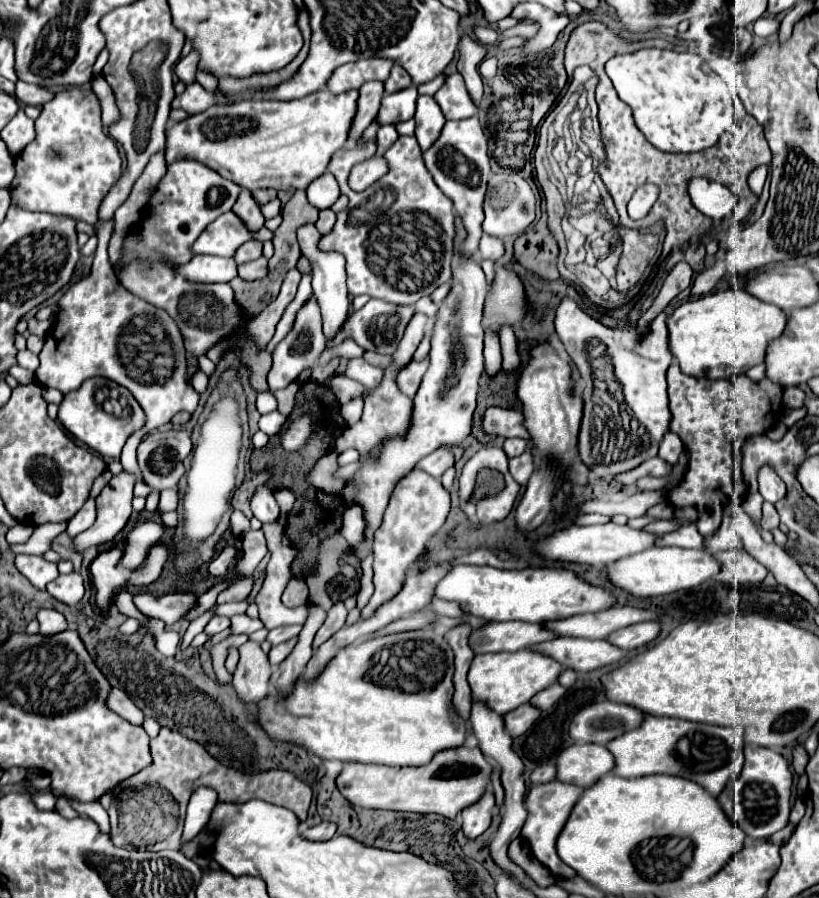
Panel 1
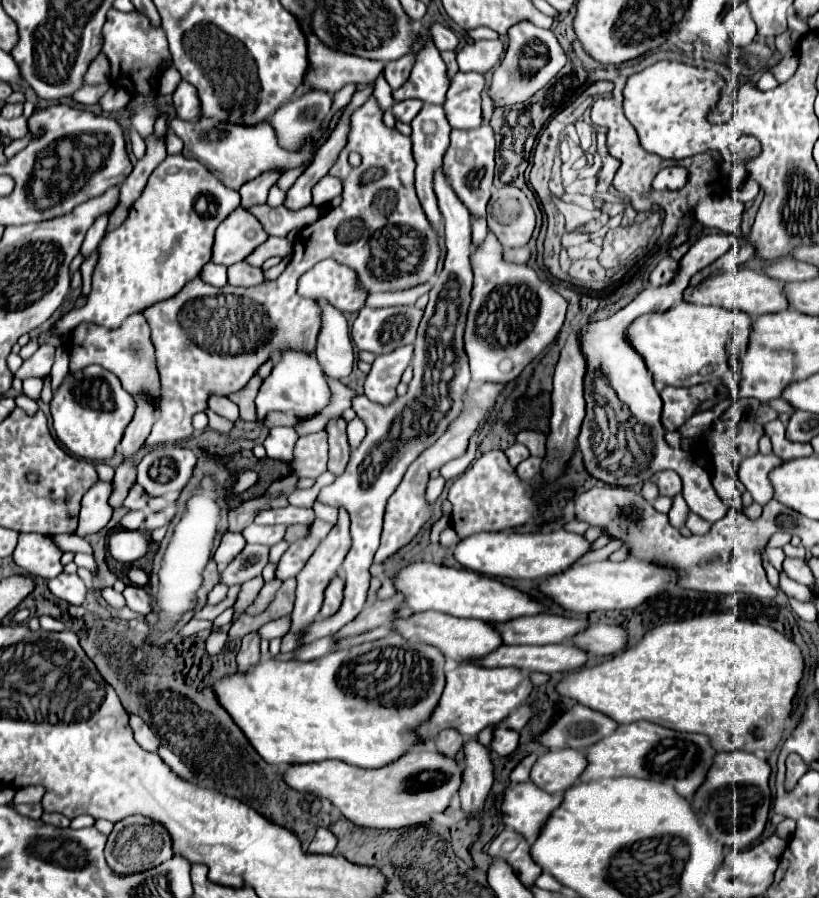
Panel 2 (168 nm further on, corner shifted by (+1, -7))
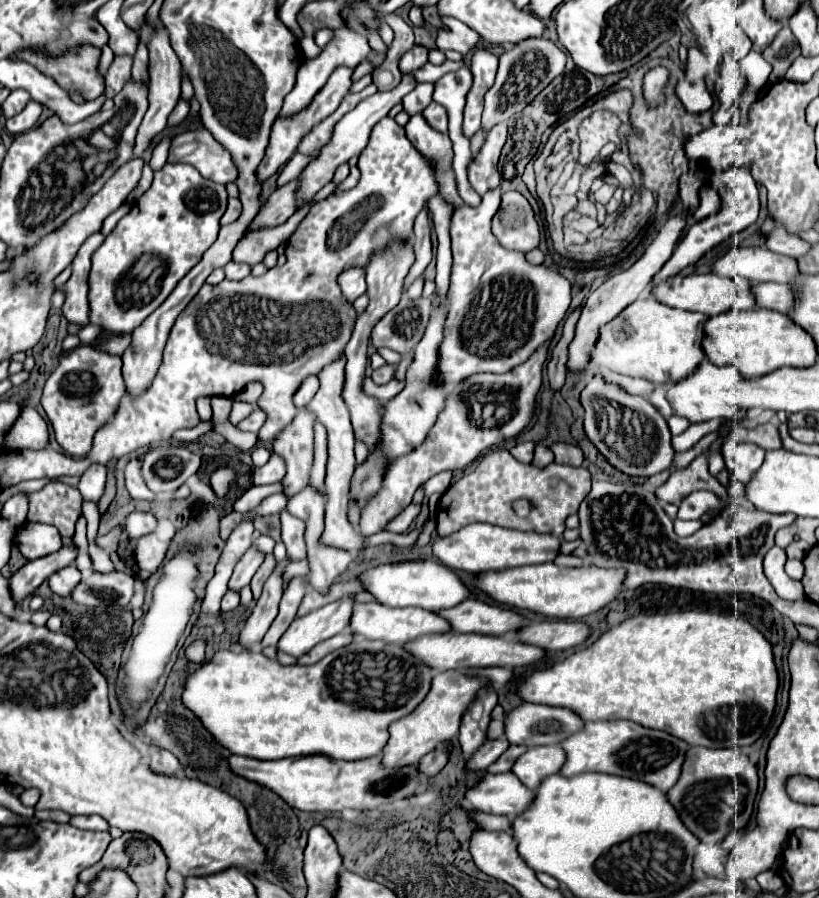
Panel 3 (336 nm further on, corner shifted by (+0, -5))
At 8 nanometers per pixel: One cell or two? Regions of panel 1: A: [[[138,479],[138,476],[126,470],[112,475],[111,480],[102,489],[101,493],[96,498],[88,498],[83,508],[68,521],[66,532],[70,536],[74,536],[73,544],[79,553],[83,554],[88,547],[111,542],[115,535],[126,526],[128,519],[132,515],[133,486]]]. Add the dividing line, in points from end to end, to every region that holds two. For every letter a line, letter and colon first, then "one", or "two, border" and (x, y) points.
A: two, border (96, 498), (96, 517), (94, 523), (74, 536)

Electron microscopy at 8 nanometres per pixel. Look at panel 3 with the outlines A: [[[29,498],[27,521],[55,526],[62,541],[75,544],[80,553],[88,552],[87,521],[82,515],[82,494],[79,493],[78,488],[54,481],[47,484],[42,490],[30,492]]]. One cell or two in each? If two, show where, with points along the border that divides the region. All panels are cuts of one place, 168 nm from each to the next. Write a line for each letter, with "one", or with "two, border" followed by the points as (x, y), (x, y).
A: two, border (82, 515), (74, 523), (75, 529), (70, 541)

